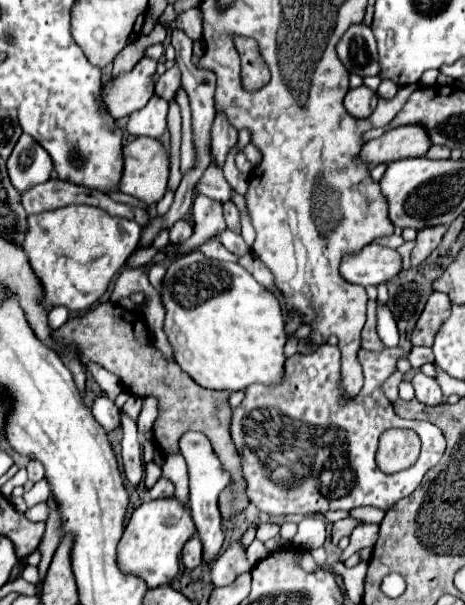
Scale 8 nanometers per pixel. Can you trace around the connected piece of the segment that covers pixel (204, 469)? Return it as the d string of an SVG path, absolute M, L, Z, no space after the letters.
M187 432L179 444L181 444L181 454L189 468L189 488L191 488L189 508L191 508L191 516L195 522L195 530L203 544L203 558L205 558L203 562L211 564L215 560L215 556L219 554L219 550L223 546L223 538L225 538L223 530L221 530L221 514L217 508L217 496L227 486L231 486L233 480L231 480L231 474L227 470L223 470L217 454L211 448L211 442L201 432Z

